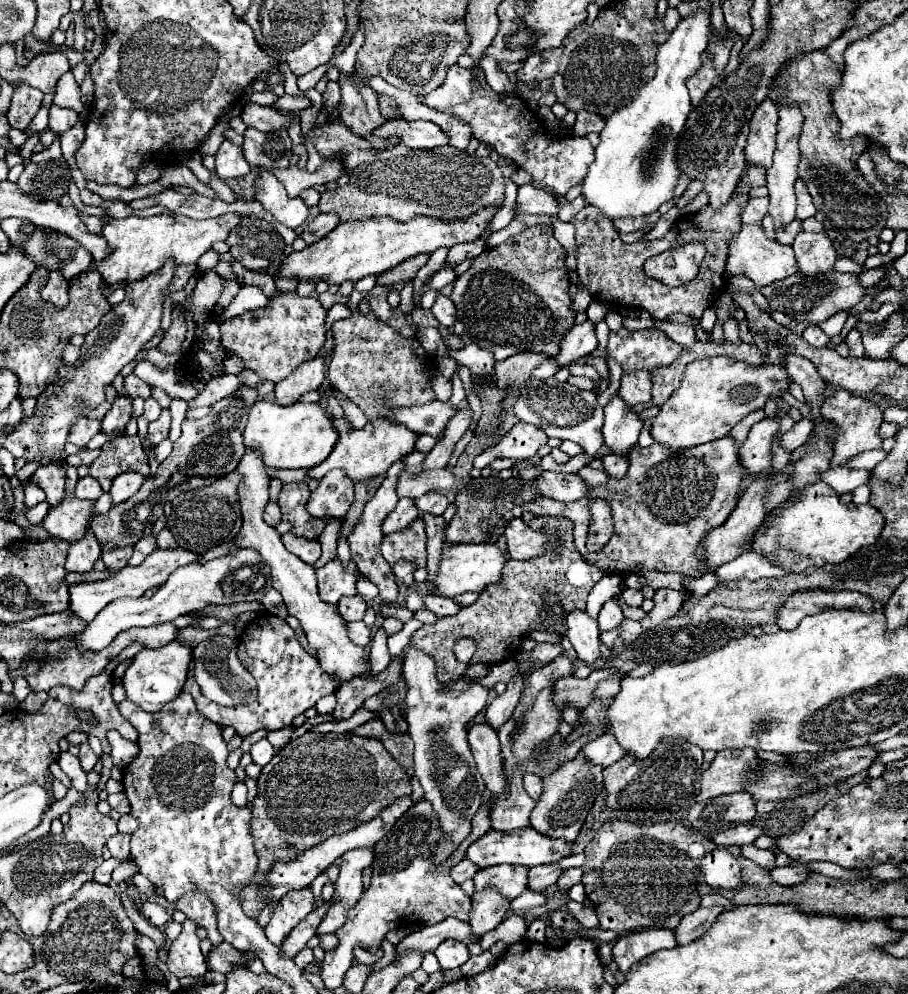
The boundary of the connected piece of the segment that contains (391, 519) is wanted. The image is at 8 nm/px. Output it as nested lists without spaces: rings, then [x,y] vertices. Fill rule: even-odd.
[[[401,498],[395,506],[395,510],[383,520],[381,528],[383,528],[383,534],[391,534],[391,532],[399,532],[403,530],[409,522],[413,522],[415,518],[419,518],[419,512],[413,504],[411,498]]]

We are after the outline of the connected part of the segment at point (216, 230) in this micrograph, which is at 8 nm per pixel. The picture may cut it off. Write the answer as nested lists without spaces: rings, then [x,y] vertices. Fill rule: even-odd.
[[[223,214],[209,220],[193,220],[187,216],[151,216],[151,218],[107,218],[101,236],[107,240],[111,254],[103,260],[93,260],[87,272],[97,270],[103,284],[113,286],[119,282],[143,280],[149,272],[155,272],[165,264],[167,258],[175,258],[177,264],[195,264],[201,254],[205,254],[213,242],[225,240],[227,234],[239,224],[239,214]]]

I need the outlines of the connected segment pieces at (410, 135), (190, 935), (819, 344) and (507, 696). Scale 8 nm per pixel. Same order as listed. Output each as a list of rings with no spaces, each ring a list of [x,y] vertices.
[[[387,120],[385,124],[377,126],[371,134],[387,142],[397,140],[397,144],[405,144],[411,150],[437,148],[445,144],[445,134],[441,132],[441,128],[437,128],[437,124],[433,122],[421,122],[421,120],[417,122]]]
[[[185,920],[183,932],[169,948],[169,962],[167,962],[167,968],[177,978],[183,978],[183,976],[201,978],[207,972],[205,956],[203,956],[199,944],[201,944],[201,940],[197,936],[197,922]]]
[[[807,326],[803,332],[803,338],[813,346],[813,348],[823,348],[829,344],[829,336],[819,328],[819,326]]]
[[[515,676],[507,684],[507,690],[485,708],[487,726],[491,726],[493,730],[499,730],[509,720],[509,716],[513,714],[513,708],[517,706],[519,696],[521,696],[519,692],[521,692],[521,676]]]

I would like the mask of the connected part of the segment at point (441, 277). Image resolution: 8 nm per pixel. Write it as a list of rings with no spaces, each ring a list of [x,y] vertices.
[[[441,268],[439,272],[435,272],[433,276],[431,276],[431,280],[429,280],[429,290],[441,290],[443,286],[447,286],[447,284],[451,284],[451,282],[455,282],[455,272],[453,272],[453,268]]]

